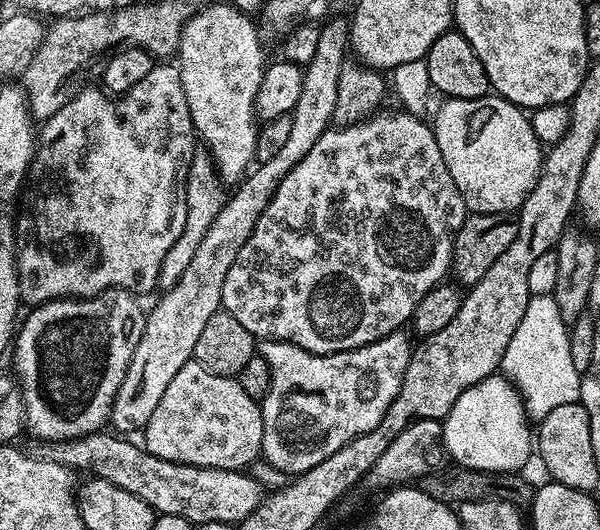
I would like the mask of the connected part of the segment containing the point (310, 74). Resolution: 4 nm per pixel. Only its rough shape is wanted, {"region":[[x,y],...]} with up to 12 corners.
{"region":[[323,23],[291,133],[146,312],[109,421],[145,429],[276,186],[334,124],[350,26]]}

